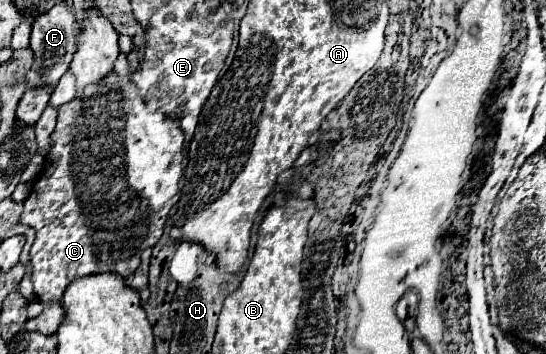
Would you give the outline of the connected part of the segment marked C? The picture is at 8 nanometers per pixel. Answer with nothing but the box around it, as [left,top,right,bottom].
[20,71,184,303]

